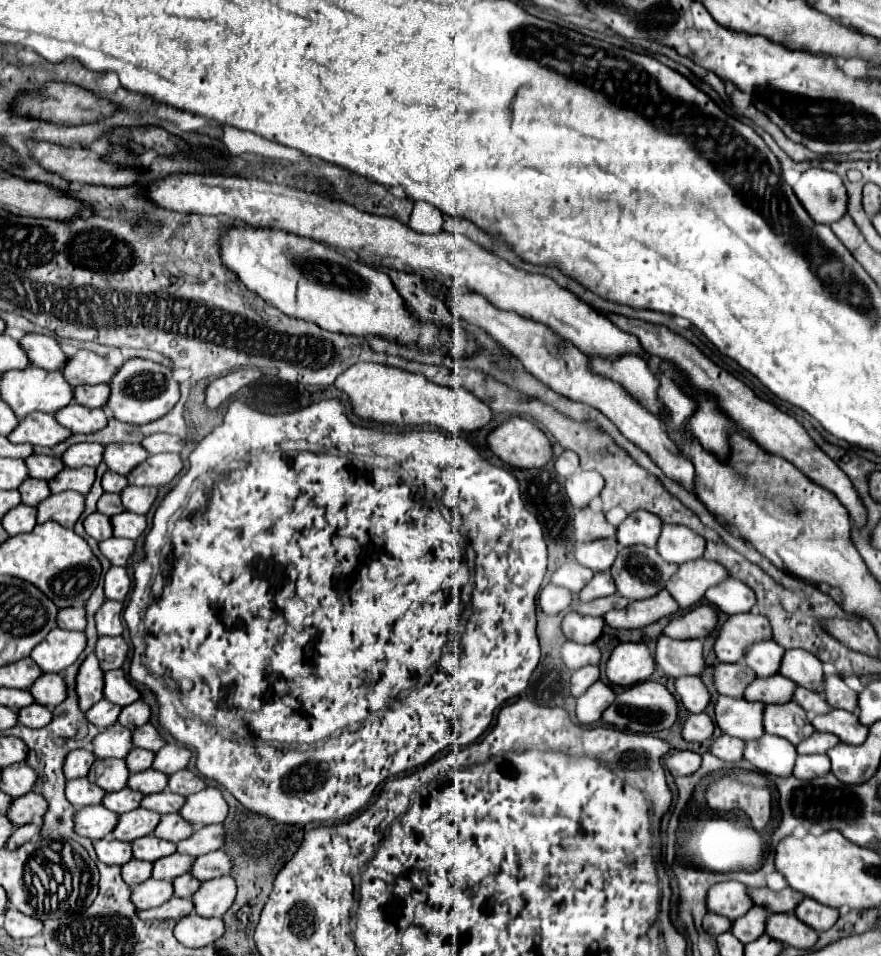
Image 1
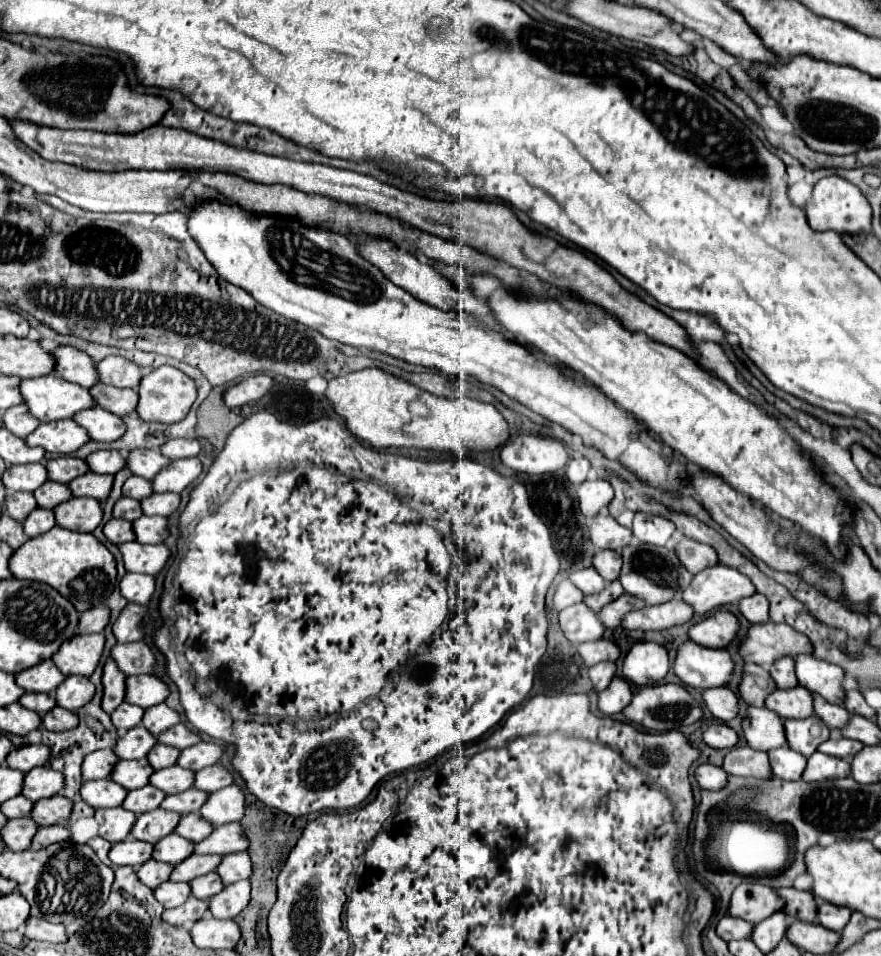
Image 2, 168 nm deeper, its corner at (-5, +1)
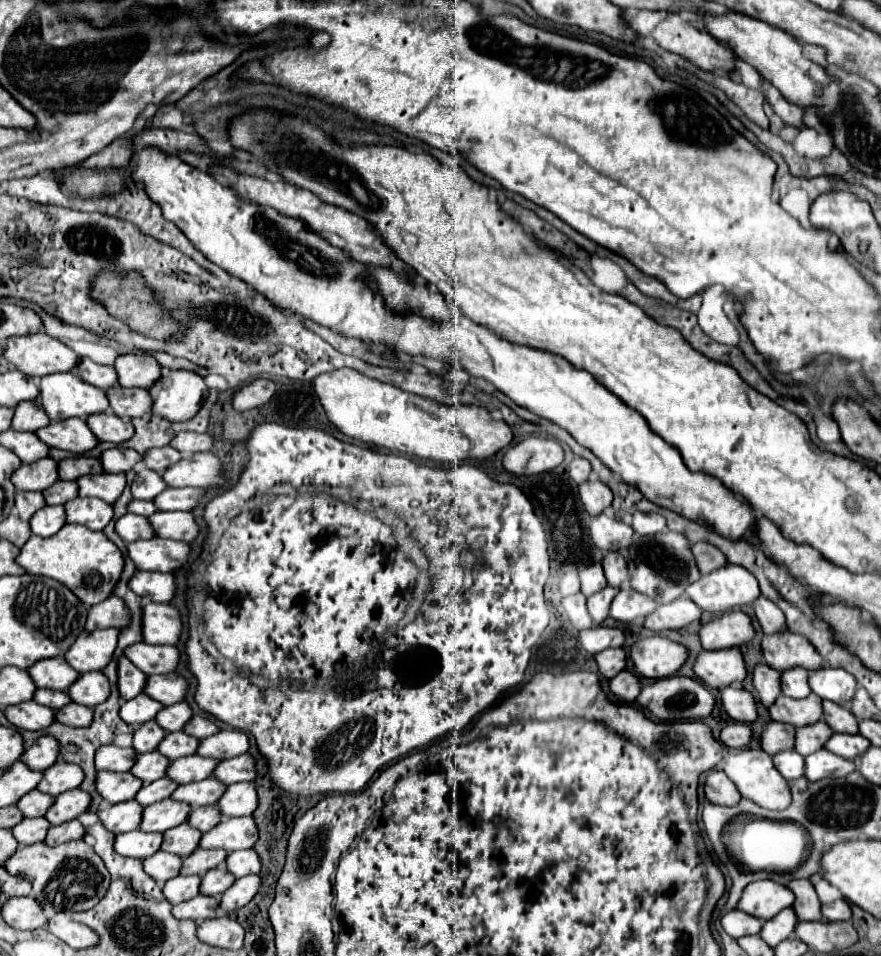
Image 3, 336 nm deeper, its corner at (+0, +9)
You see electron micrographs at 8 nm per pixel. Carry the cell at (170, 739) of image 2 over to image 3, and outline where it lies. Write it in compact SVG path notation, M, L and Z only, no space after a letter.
M194 715L186 725L184 725L184 733L196 737L196 739L204 739L208 735L214 735L218 733L218 727L216 723L212 723L210 719L202 717L202 715Z

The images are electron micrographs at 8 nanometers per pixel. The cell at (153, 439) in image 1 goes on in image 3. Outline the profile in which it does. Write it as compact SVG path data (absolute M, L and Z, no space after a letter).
M182 431L182 433L174 435L174 439L170 441L170 447L178 449L182 455L192 455L192 453L198 453L198 451L210 451L212 439L206 433Z

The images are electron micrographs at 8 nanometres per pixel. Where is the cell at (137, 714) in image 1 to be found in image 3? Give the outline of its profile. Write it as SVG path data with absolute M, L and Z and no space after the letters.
M180 701L180 703L174 703L174 705L168 705L164 707L162 711L156 713L156 723L164 729L164 731L182 731L182 727L188 723L188 719L192 717L192 711L188 707L188 703Z

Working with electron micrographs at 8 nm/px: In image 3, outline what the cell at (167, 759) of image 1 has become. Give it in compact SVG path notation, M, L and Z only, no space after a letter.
M218 731L200 741L196 753L212 759L230 759L248 751L248 735L242 731Z

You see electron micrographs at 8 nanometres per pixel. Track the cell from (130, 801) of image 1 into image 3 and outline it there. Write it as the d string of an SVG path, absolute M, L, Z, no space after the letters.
M162 777L158 781L152 781L152 783L144 783L144 787L140 787L140 791L136 793L136 801L142 805L142 807L148 807L156 801L162 801L166 797L172 795L172 791L176 789L178 785L174 785L174 781Z

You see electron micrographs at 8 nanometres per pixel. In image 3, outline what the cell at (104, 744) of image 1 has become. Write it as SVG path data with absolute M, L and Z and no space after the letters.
M148 721L148 723L142 723L136 731L134 731L134 737L132 737L132 747L136 753L146 753L146 751L154 751L160 743L160 739L164 737L166 733L162 731L162 727L158 727L154 721Z

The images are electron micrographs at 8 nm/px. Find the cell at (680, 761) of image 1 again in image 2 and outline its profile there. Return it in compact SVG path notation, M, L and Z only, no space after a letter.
M699 765L695 779L699 781L701 789L707 791L721 791L727 785L727 773L715 765Z

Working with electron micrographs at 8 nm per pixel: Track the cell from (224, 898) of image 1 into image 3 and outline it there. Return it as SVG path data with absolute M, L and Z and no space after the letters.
M246 875L246 877L236 879L234 885L222 893L220 909L224 913L230 913L234 909L244 907L256 895L258 887L260 887L260 877L258 875Z

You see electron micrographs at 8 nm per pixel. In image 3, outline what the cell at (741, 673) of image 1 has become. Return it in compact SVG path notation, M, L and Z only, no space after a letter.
M760 663L752 669L752 683L754 683L758 697L760 697L760 703L764 707L774 703L774 699L782 693L780 691L780 673L764 663Z

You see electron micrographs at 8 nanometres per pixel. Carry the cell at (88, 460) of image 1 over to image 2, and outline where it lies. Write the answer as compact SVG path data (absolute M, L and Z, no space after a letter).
M97 451L87 457L87 465L93 473L115 475L127 467L127 459L119 451Z

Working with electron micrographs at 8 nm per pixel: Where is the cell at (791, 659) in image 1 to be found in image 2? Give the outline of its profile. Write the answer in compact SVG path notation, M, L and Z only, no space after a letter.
M799 655L795 661L797 661L797 679L801 687L807 687L811 693L821 695L829 703L843 705L845 673L841 667L835 667L809 655Z

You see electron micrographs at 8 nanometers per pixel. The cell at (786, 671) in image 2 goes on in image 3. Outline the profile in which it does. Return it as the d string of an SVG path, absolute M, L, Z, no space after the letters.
M790 667L788 671L782 671L782 693L786 697L804 697L810 695L810 687L806 685L808 671L804 667Z

